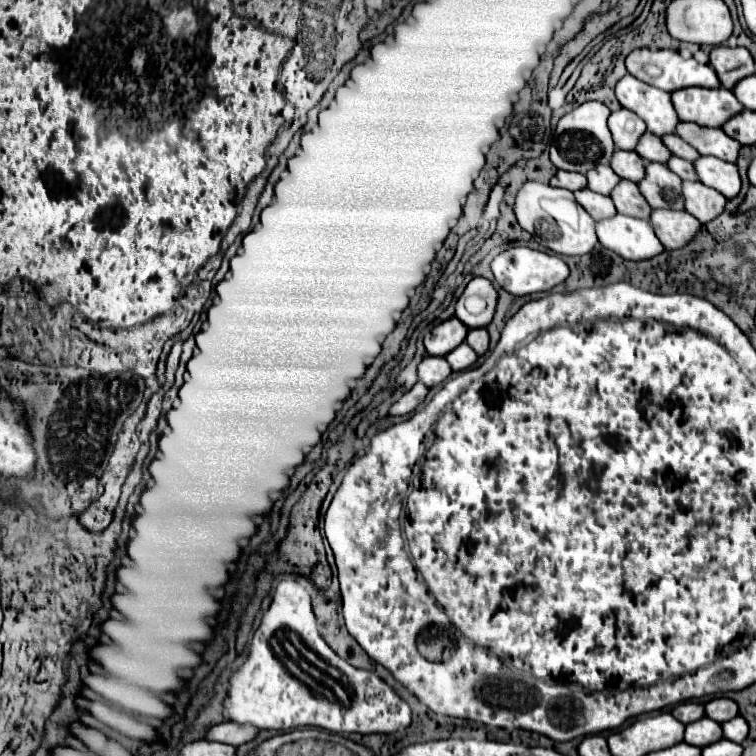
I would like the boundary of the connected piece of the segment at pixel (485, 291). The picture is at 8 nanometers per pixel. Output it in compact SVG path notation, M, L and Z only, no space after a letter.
M473 278L457 302L455 316L467 328L485 328L491 324L497 306L497 290L485 278Z

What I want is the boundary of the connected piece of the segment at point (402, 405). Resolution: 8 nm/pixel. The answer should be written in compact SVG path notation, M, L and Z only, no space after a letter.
M415 384L399 402L395 402L389 410L391 416L405 416L405 414L411 414L429 394L429 388L425 384Z

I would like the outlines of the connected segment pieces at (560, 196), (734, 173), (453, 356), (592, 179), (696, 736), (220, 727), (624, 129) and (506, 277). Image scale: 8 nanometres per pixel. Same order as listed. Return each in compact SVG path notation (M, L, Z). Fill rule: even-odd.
M525 182L515 200L515 216L523 230L527 230L541 246L557 254L583 256L591 252L593 246L597 244L593 218L583 210L581 204L577 204L573 192L569 190L553 188L541 182Z
M701 156L695 162L695 170L705 186L715 188L725 198L735 198L741 190L741 178L735 164L717 160L713 156Z
M463 342L461 346L457 346L453 352L449 352L447 356L447 362L451 364L451 368L453 368L453 372L461 372L461 370L467 370L467 368L471 368L475 362L477 362L477 352L467 344L467 342Z
M597 166L591 172L587 172L587 180L589 180L589 190L597 192L597 194L605 194L609 196L609 192L613 192L613 188L617 186L617 180L621 180L611 166Z
M703 718L703 720L697 720L697 722L691 722L687 728L685 728L685 742L691 744L691 746L707 746L707 744L713 744L717 740L723 738L723 732L721 732L721 724L715 722L715 720L709 720L709 718Z
M223 722L223 724L217 724L209 730L207 740L241 746L241 744L251 742L253 738L257 738L257 734L259 734L259 728L237 724L237 722Z
M621 108L609 116L609 130L613 134L615 148L635 150L637 140L645 134L647 126L645 122L641 122L639 116L635 116L635 112Z
M517 246L501 252L491 262L491 270L495 274L497 284L515 296L529 296L535 292L547 292L547 290L555 288L557 284L565 282L569 276L569 266L559 256L547 254L547 252L537 252L531 248L517 248Z

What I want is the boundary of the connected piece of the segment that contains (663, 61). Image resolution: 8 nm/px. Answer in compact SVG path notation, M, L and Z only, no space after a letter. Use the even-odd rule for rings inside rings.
M633 50L627 56L627 70L635 78L661 88L665 92L675 92L689 86L703 86L703 88L719 88L721 82L717 80L715 70L709 64L699 64L695 58L683 58L675 50ZM655 64L661 68L659 76L647 76L645 66Z

